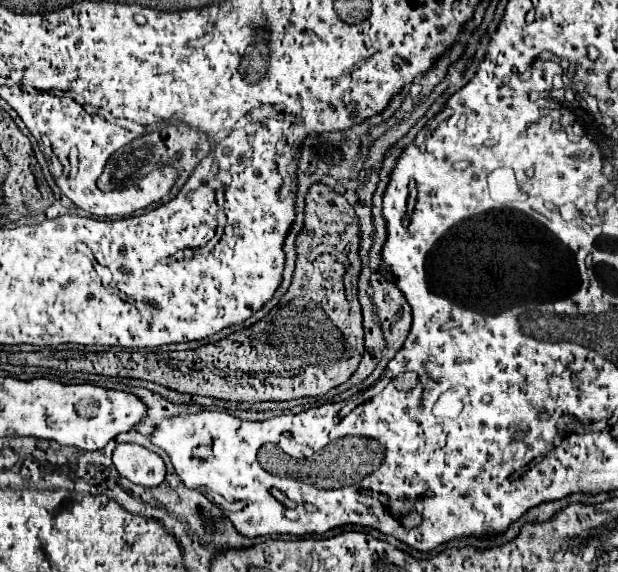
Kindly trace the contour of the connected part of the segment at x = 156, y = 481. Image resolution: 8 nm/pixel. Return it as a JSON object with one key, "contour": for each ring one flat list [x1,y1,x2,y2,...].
{"contour":[[120,443,114,453,112,461,120,477,126,477,132,483,158,487,166,479,166,465,162,457,146,447,134,443]]}

